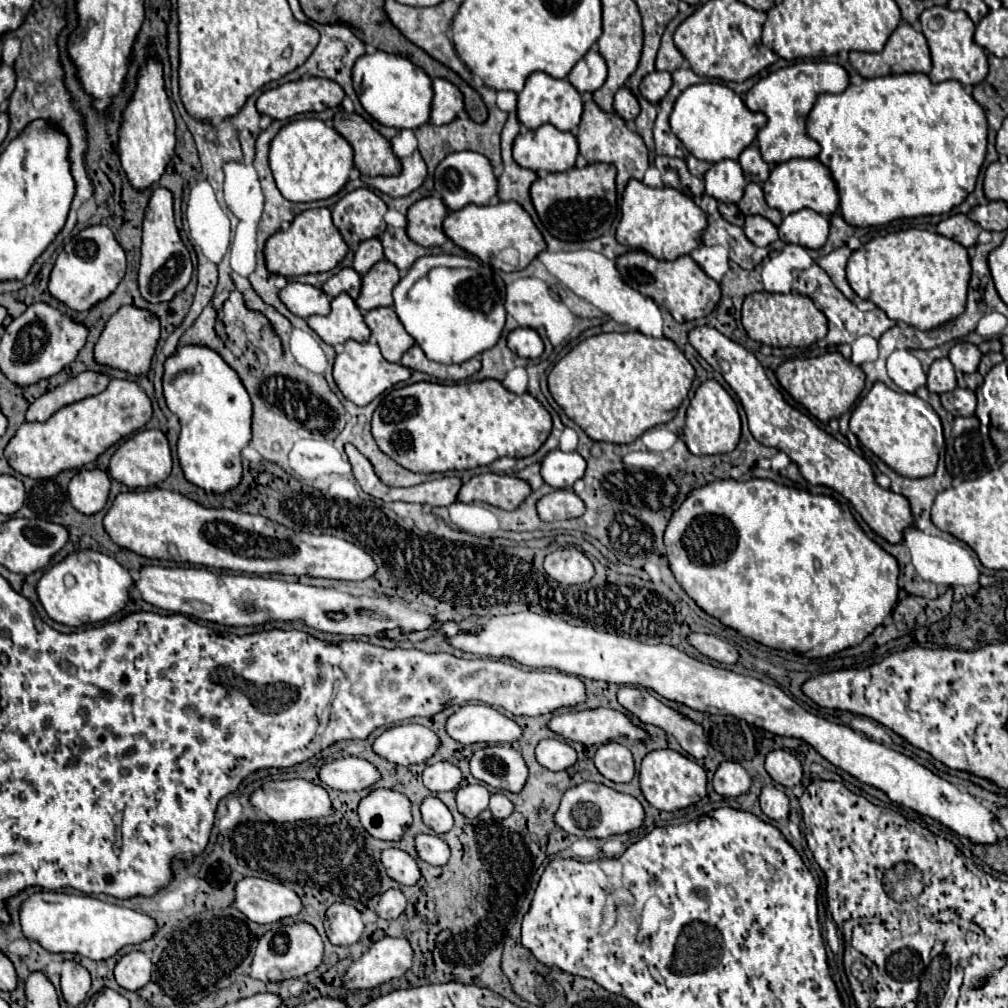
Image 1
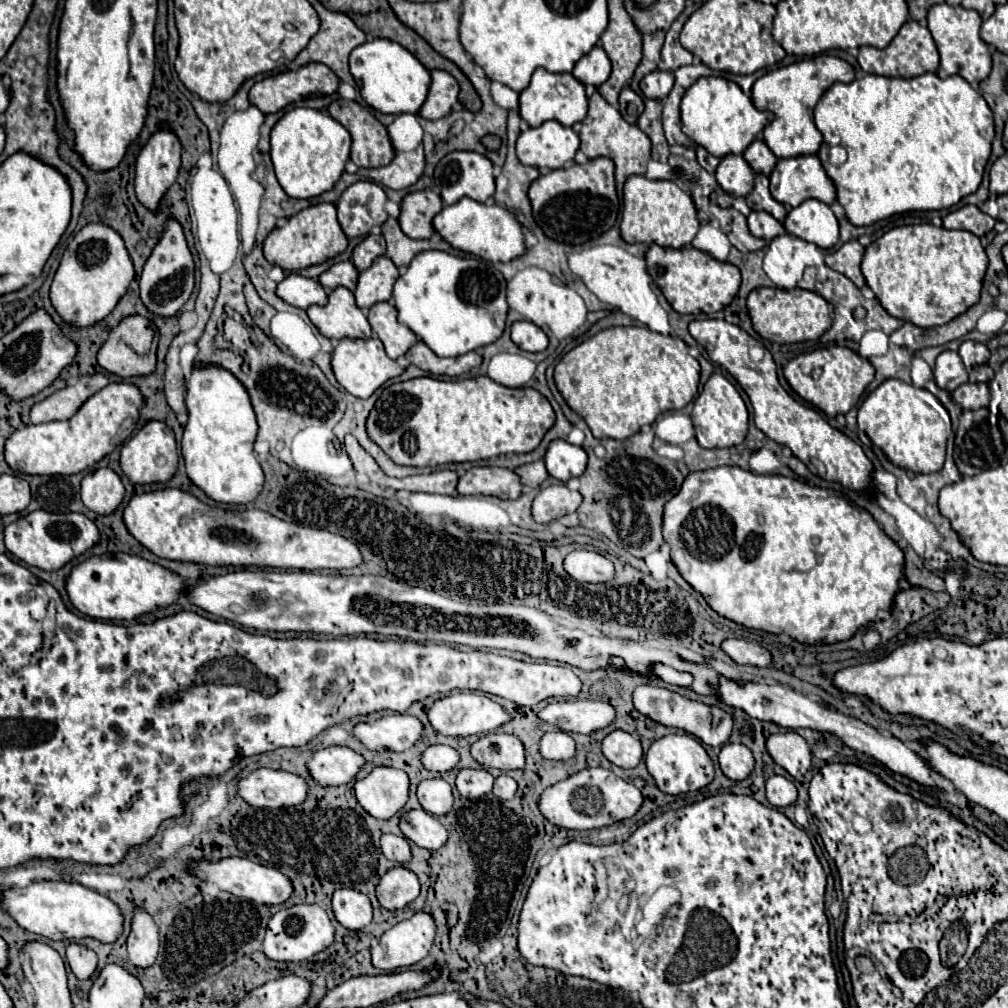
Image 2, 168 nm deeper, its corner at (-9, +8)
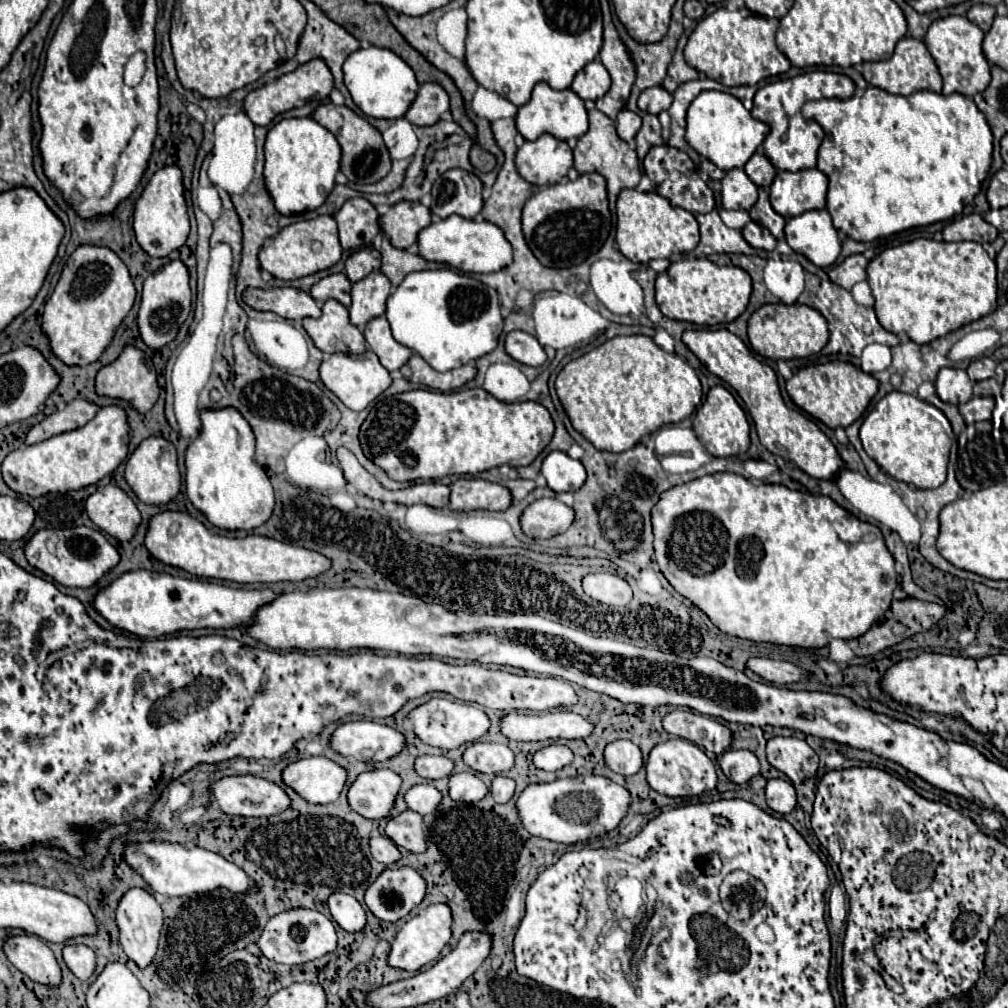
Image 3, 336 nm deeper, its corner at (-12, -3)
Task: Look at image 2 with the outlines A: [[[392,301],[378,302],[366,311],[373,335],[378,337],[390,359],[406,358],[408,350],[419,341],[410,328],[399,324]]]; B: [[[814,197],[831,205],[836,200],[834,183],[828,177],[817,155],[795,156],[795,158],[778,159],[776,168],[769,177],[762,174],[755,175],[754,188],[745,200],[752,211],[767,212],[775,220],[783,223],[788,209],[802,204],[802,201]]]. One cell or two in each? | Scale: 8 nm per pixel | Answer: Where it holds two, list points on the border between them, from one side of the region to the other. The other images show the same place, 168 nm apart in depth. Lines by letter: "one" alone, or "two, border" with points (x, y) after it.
A: one
B: two, border (769, 177), (769, 193), (788, 208)

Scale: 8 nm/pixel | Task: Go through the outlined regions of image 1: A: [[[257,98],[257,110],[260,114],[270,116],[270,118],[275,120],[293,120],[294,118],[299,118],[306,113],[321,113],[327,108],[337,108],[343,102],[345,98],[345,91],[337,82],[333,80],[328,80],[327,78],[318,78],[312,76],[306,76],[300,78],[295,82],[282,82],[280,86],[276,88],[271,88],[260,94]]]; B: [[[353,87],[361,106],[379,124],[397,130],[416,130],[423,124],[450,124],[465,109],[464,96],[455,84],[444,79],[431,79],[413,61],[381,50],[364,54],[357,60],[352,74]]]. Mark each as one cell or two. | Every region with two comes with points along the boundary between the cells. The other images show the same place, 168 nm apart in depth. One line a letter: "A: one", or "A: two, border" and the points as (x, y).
A: one
B: two, border (432, 79), (433, 92), (430, 115), (428, 117), (429, 122)

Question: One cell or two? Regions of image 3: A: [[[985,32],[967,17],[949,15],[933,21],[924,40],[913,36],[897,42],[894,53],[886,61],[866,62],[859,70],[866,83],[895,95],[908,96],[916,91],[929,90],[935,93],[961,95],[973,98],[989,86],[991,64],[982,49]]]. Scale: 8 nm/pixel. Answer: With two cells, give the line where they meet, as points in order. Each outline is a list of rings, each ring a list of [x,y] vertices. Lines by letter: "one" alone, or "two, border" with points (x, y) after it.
A: two, border (924, 40), (923, 42), (940, 74), (942, 93)

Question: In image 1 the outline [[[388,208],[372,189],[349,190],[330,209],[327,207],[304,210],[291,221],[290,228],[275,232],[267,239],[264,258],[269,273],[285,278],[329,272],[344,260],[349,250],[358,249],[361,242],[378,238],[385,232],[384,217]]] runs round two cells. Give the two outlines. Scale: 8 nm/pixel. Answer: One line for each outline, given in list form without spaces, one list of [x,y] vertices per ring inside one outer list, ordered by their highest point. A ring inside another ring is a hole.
[[[370,188],[349,190],[331,209],[337,230],[354,251],[361,242],[385,232],[387,224],[383,216],[387,210],[386,202]]]
[[[327,207],[304,210],[291,221],[290,228],[275,232],[267,239],[264,258],[269,273],[281,274],[285,278],[329,272],[344,260],[350,248],[332,219]]]

